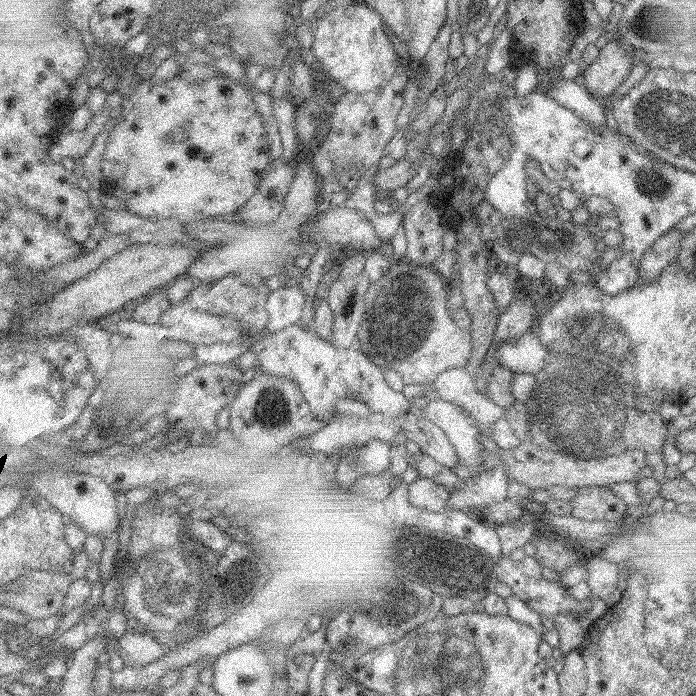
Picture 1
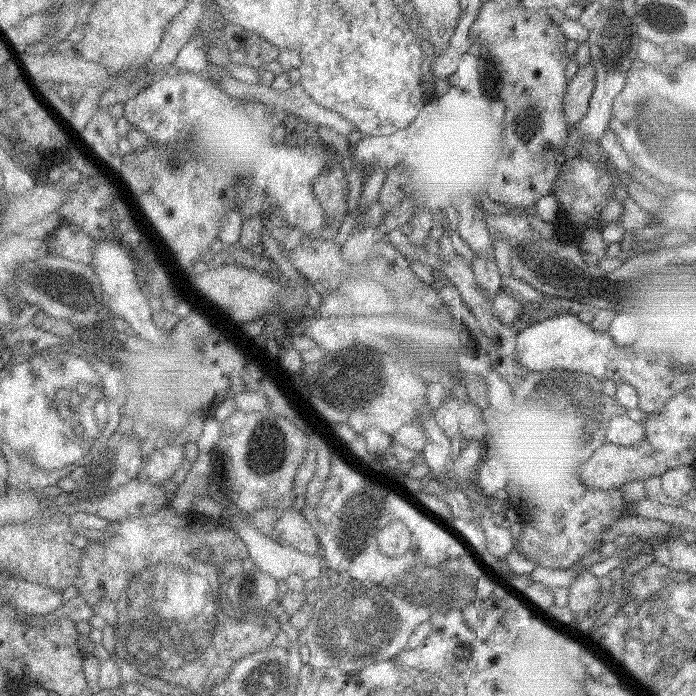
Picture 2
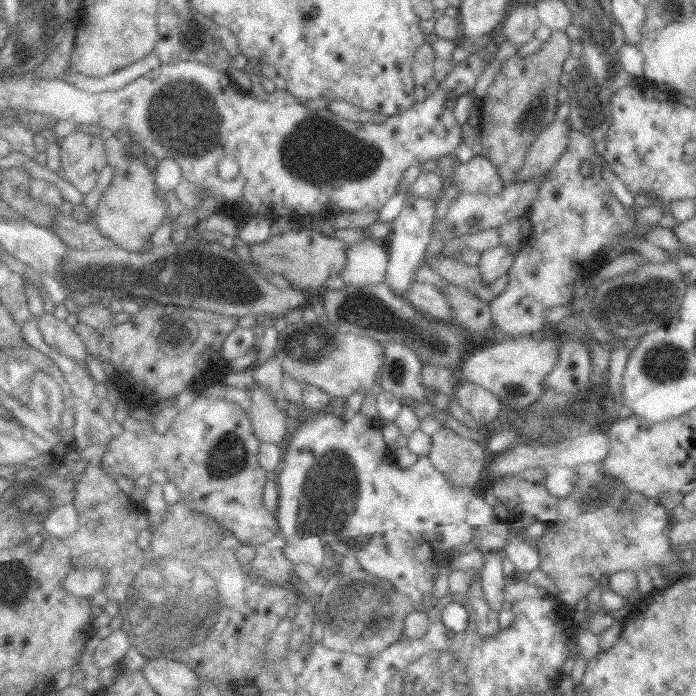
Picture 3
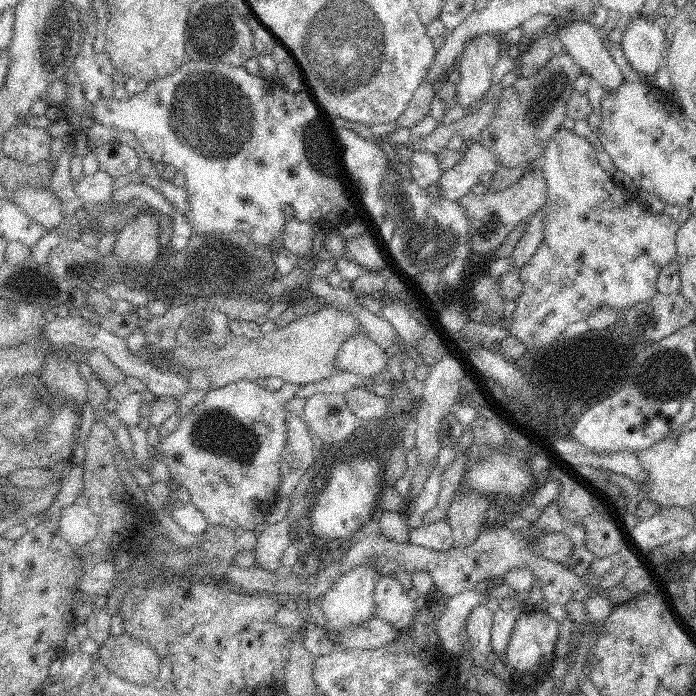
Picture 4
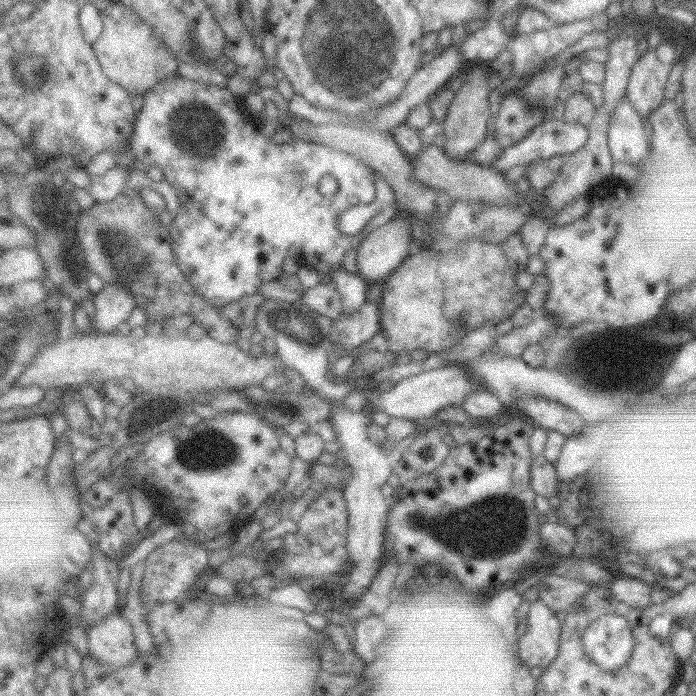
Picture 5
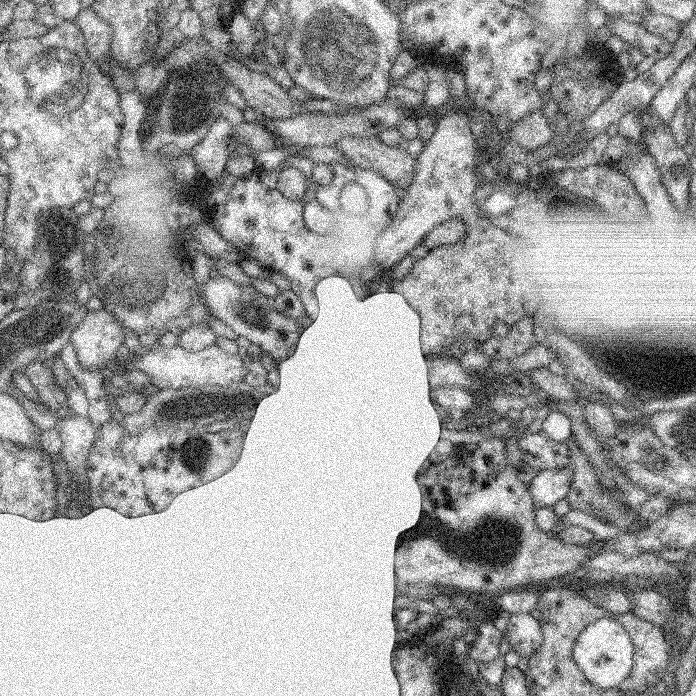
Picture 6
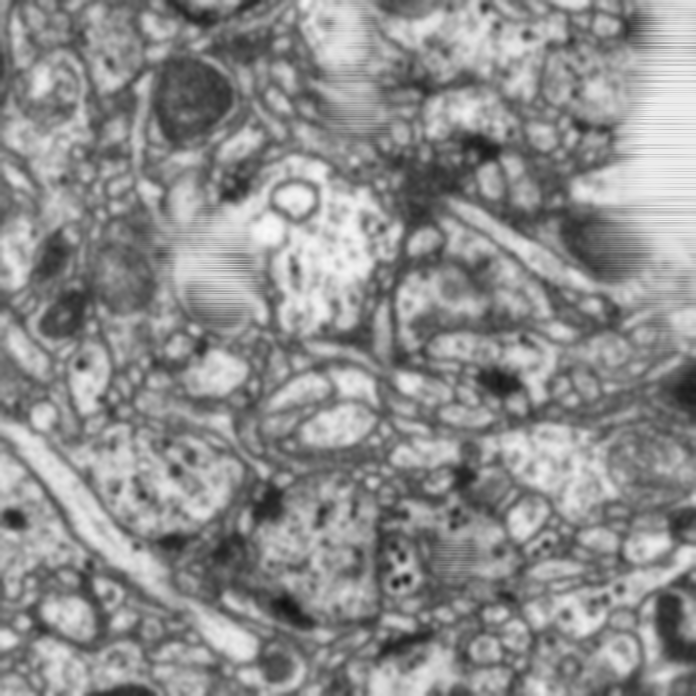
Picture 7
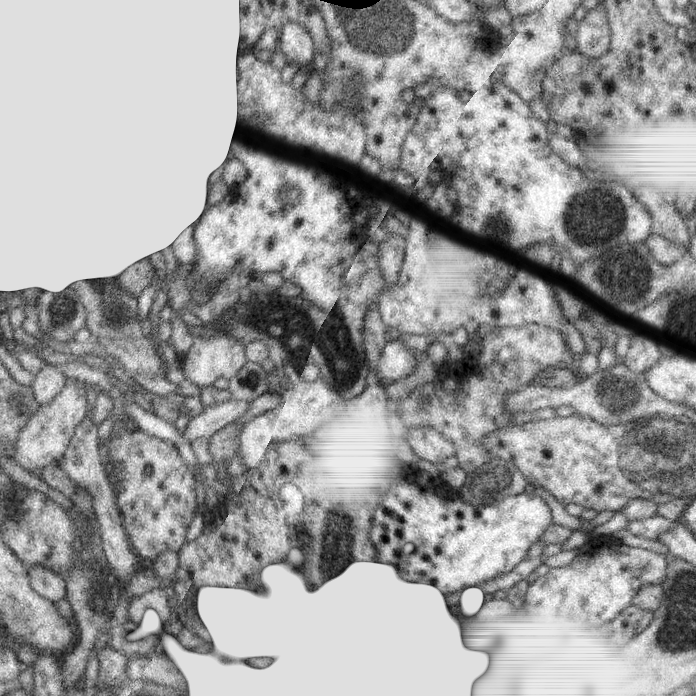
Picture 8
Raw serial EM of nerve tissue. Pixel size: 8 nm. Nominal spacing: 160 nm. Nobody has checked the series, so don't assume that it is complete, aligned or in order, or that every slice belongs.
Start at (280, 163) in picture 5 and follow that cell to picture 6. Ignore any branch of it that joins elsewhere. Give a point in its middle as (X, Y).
(325, 271)

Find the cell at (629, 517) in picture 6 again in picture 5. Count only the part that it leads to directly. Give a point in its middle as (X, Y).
(549, 415)

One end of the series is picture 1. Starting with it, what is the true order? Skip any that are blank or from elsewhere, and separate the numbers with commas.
1, 2, 3, 4, 5, 6, 7, 8

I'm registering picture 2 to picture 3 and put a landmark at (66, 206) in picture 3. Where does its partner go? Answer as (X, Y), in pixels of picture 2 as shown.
(104, 202)

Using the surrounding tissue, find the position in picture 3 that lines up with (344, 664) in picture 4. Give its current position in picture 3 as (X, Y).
(355, 666)

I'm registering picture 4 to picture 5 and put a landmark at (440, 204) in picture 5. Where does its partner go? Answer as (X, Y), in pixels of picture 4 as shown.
(427, 213)

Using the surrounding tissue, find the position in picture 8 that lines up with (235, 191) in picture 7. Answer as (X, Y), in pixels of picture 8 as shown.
(243, 176)

